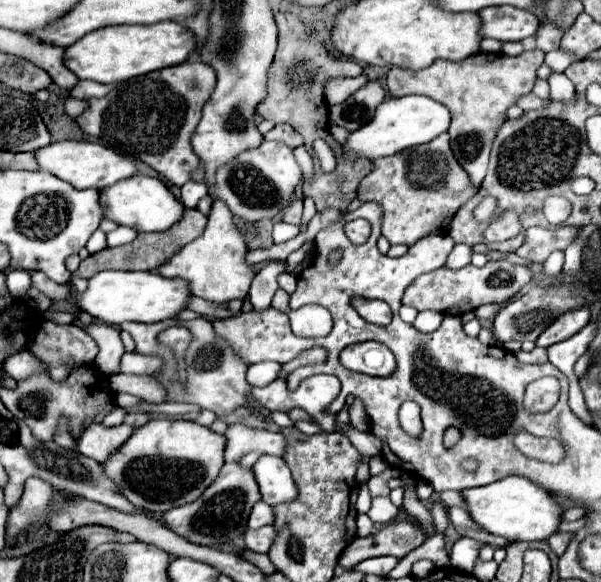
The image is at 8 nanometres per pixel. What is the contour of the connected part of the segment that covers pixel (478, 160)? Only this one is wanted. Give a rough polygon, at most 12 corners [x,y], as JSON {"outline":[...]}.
{"outline":[[545,52],[393,66],[393,98],[451,112],[451,150],[479,188],[505,110]]}

